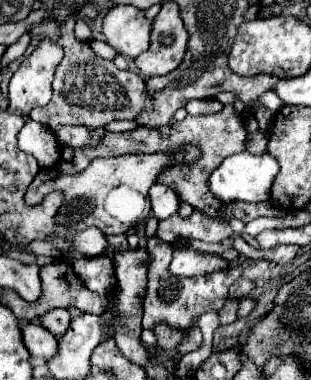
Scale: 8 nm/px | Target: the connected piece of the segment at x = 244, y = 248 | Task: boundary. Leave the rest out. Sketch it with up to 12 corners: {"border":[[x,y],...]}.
{"border":[[241,236],[236,238],[233,248],[250,259],[257,259],[257,249]]}

